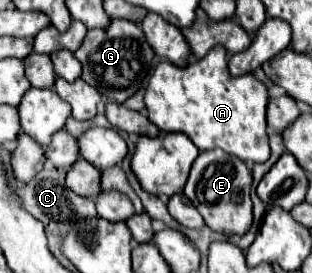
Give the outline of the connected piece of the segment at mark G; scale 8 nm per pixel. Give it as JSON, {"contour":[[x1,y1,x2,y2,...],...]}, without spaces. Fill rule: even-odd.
{"contour":[[115,18,103,30,89,30,83,44,73,52,73,56,83,66,81,80,91,84,101,96,113,102,125,102,147,82,155,54,147,44,143,30,135,22]]}

